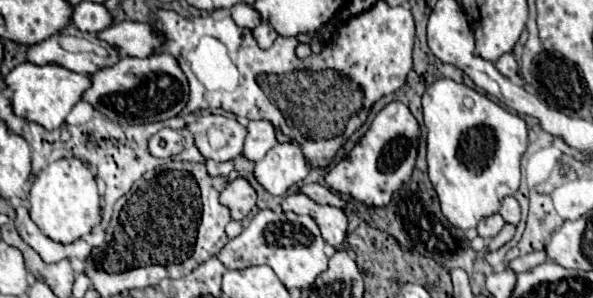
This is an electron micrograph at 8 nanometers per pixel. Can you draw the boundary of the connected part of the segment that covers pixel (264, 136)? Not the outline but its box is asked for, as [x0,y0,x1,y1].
[242,120,276,162]

